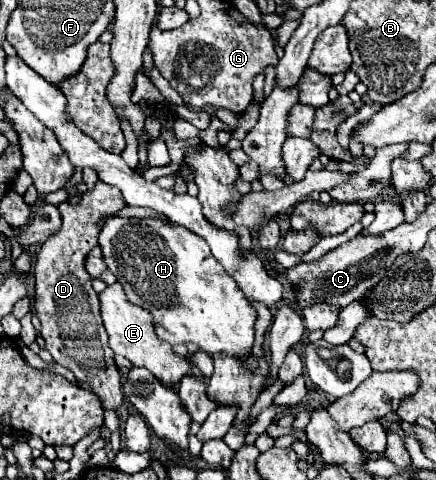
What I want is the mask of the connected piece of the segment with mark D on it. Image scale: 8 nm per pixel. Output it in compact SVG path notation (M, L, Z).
M98 182L94 190L86 192L78 206L70 206L68 202L58 204L62 228L42 244L34 264L36 288L32 310L40 320L40 334L46 340L46 350L58 364L68 368L80 384L90 386L104 410L118 410L124 402L122 376L108 346L108 336L100 318L100 300L92 288L92 276L86 272L86 256L98 244L100 220L122 210L124 204L120 190L104 182Z

